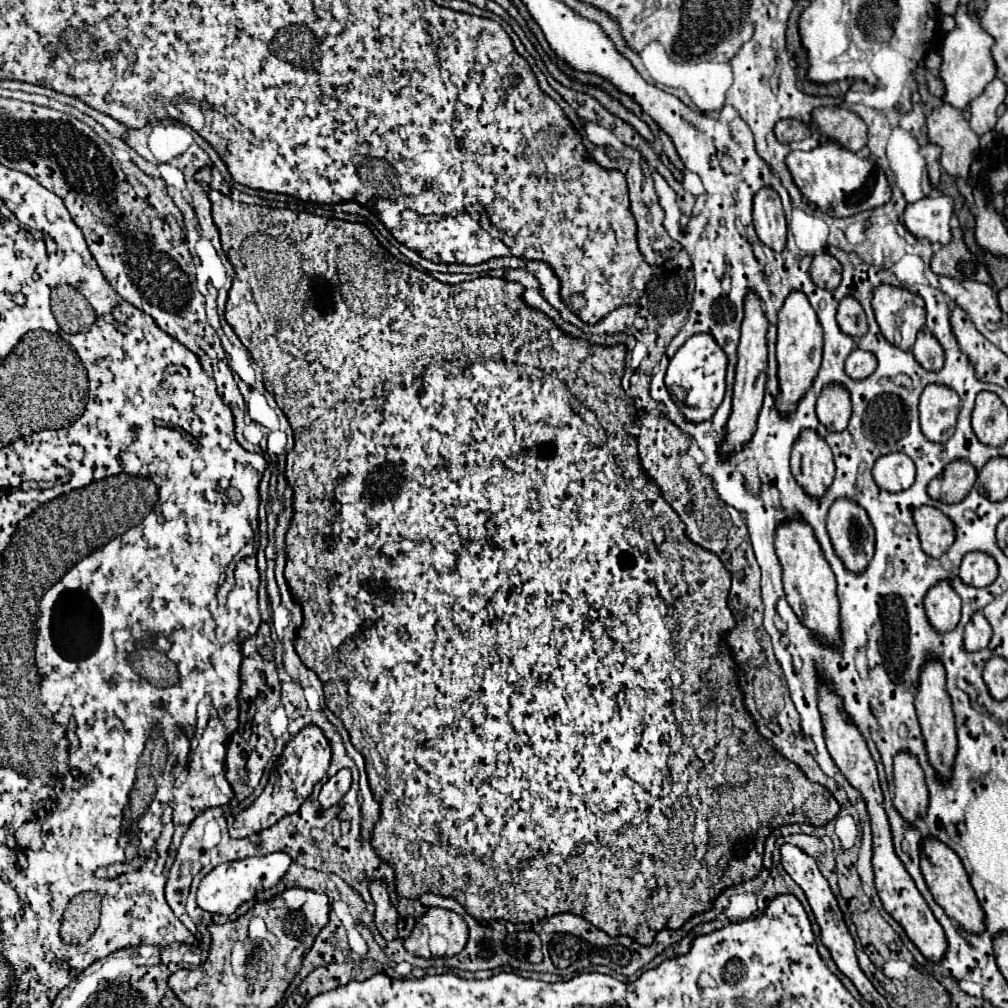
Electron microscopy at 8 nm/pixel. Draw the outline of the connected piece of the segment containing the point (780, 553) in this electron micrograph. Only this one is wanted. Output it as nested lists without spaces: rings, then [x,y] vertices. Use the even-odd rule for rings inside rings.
[[[789,518],[775,530],[775,552],[783,566],[783,584],[789,606],[823,642],[839,642],[839,600],[835,594],[835,576],[813,536],[813,528],[801,518]]]

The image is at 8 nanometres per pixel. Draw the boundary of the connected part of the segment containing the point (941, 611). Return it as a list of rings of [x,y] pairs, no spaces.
[[[939,580],[925,596],[925,610],[937,632],[949,632],[961,618],[961,596],[953,590],[949,580]]]

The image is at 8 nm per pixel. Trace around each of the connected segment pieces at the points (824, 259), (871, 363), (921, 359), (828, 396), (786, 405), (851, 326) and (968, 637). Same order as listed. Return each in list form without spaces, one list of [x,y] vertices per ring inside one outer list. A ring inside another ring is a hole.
[[[817,254],[811,264],[811,278],[825,290],[835,290],[841,282],[841,264],[831,254]]]
[[[855,348],[847,362],[845,362],[845,372],[855,378],[855,380],[863,380],[869,374],[873,374],[877,368],[877,358],[873,356],[873,352],[865,352],[861,348]]]
[[[921,330],[917,334],[917,340],[913,344],[913,356],[917,358],[917,362],[925,368],[925,370],[941,370],[943,362],[945,362],[945,352],[939,344],[939,340],[929,332],[929,330]]]
[[[827,384],[817,398],[817,416],[833,432],[843,432],[851,418],[851,398],[841,384]]]
[[[793,290],[783,308],[779,310],[779,336],[777,336],[777,362],[779,362],[779,396],[777,408],[781,414],[789,414],[795,410],[797,402],[811,388],[819,366],[821,366],[821,350],[823,350],[823,332],[817,314],[813,312],[807,296],[801,290]]]
[[[847,296],[839,302],[839,310],[837,310],[837,322],[839,322],[839,328],[857,338],[857,336],[863,336],[867,332],[867,318],[865,318],[865,312],[861,308],[861,304],[853,298],[853,296]]]
[[[975,612],[969,620],[969,624],[965,626],[963,644],[969,652],[977,652],[989,644],[991,636],[993,636],[993,630],[991,630],[987,618],[983,616],[983,612]]]

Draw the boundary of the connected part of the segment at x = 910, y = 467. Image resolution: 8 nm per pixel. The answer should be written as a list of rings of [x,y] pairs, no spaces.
[[[903,452],[885,454],[875,462],[873,478],[879,488],[889,492],[901,492],[915,482],[915,464]]]

